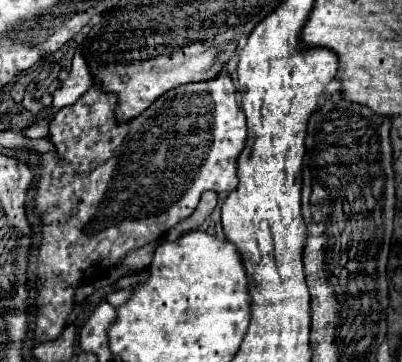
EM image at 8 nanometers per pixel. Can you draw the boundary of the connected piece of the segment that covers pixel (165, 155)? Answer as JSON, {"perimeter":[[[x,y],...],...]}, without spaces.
{"perimeter":[[[224,69],[218,73],[218,77],[210,79],[210,81],[200,81],[200,83],[186,83],[186,85],[180,85],[168,93],[164,93],[162,97],[158,97],[142,115],[130,119],[130,121],[124,121],[120,123],[116,119],[116,105],[118,105],[118,97],[114,93],[108,93],[104,91],[100,85],[92,85],[76,103],[68,105],[68,107],[62,107],[52,123],[50,123],[50,139],[58,151],[58,155],[52,155],[52,153],[44,153],[42,157],[42,171],[40,171],[40,179],[38,179],[38,195],[36,195],[36,209],[38,213],[42,215],[44,219],[44,227],[42,227],[42,245],[40,245],[40,259],[38,259],[38,321],[36,321],[36,341],[44,343],[44,341],[54,341],[60,337],[60,333],[64,331],[66,327],[66,321],[74,309],[74,293],[76,289],[84,283],[84,275],[86,275],[86,281],[92,281],[96,279],[100,273],[108,271],[110,267],[118,265],[132,249],[138,249],[138,247],[144,247],[148,243],[156,243],[160,241],[166,231],[170,227],[174,227],[176,223],[180,223],[182,219],[190,217],[192,211],[196,209],[198,205],[198,199],[204,191],[214,191],[214,193],[230,193],[236,185],[238,185],[238,177],[234,173],[234,163],[244,147],[244,141],[246,141],[246,117],[244,117],[244,111],[238,107],[238,101],[236,101],[236,87],[232,83],[232,77],[230,73]]]}

